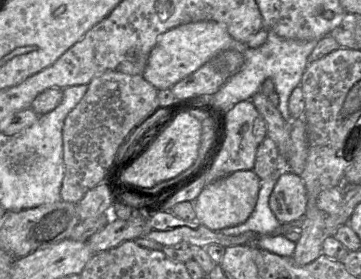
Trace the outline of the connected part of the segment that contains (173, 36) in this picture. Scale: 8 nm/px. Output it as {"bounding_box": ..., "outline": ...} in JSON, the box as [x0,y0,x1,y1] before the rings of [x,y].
{"bounding_box":[142,21,248,91],"outline":[[[198,21],[182,24],[160,35],[157,44],[149,55],[142,76],[158,91],[170,89],[220,52],[230,49],[244,52],[246,48],[248,48],[247,44],[235,40],[223,23]]]}

